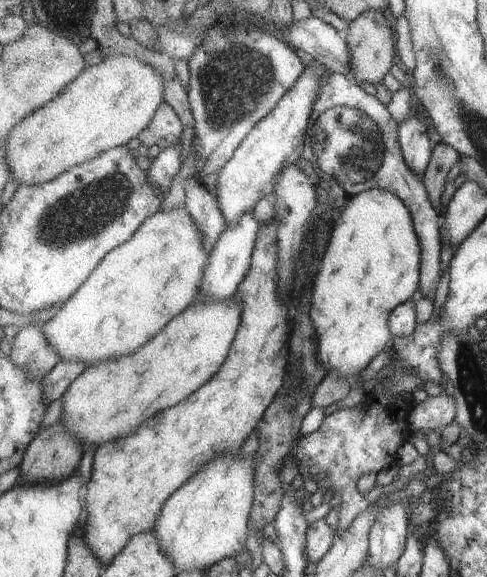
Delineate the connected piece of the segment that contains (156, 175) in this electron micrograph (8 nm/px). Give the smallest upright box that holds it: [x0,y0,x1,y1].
[148,142,182,196]

